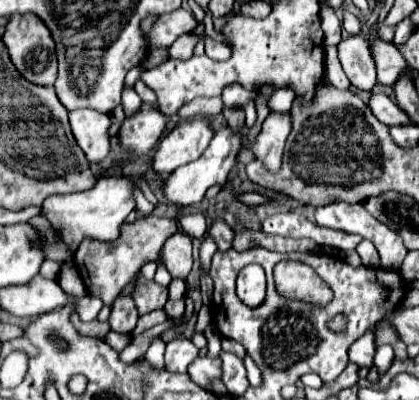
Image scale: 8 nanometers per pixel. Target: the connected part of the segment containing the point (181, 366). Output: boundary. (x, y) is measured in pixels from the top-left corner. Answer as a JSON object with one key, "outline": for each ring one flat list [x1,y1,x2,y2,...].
{"outline":[[184,336,166,344,166,368,172,372,188,372,188,366,198,358,198,348]]}

